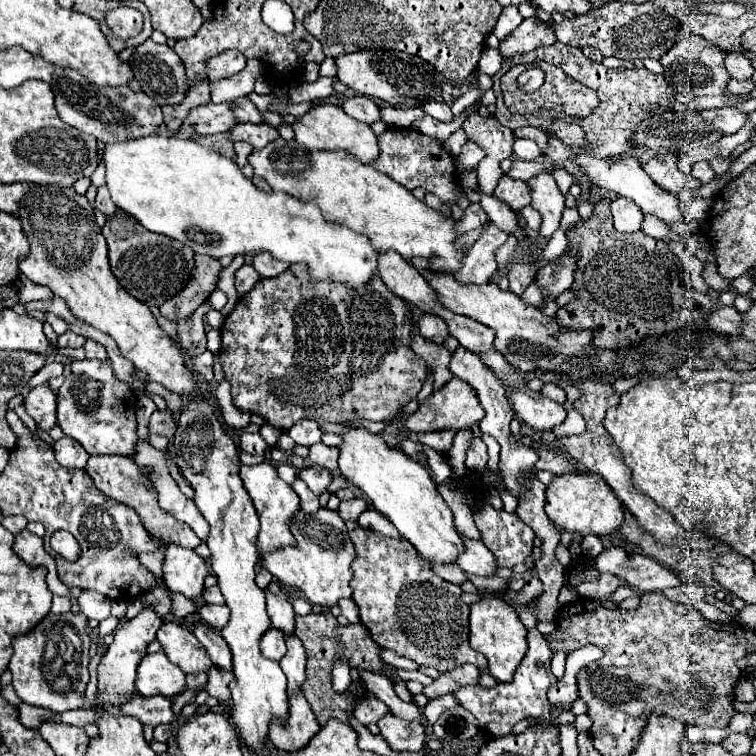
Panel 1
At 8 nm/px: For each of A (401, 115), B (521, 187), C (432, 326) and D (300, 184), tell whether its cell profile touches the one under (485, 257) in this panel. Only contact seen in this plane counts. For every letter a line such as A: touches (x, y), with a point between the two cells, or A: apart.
A: apart
B: apart
C: apart
D: touches (462, 262)

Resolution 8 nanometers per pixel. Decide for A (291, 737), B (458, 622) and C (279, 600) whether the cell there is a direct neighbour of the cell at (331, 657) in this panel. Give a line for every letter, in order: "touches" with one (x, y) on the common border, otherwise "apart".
A: touches (311, 709)
B: touches (370, 635)
C: touches (294, 625)

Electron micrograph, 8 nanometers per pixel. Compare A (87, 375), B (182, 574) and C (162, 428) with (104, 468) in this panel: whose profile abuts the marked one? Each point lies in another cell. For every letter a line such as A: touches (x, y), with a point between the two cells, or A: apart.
A: touches (112, 454)
B: touches (178, 545)
C: apart

